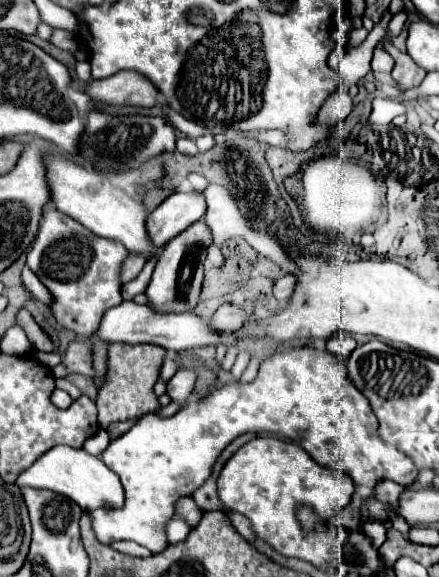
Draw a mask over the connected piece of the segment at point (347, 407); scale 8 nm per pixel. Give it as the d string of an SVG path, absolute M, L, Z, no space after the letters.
M310 346L290 348L286 352L276 352L270 360L264 360L260 364L258 376L249 384L230 383L214 389L202 399L188 402L186 408L170 418L162 418L156 414L142 416L126 434L112 440L108 448L100 454L100 460L120 476L126 500L120 508L96 508L90 514L92 528L98 540L102 544L112 544L112 540L134 540L154 554L162 552L168 546L166 524L174 516L176 500L190 496L198 486L202 486L204 480L210 476L220 452L236 436L250 430L274 432L294 440L320 464L340 468L342 472L346 470L358 486L374 488L378 480L388 478L408 488L418 476L418 468L414 468L414 464L410 464L410 460L406 460L402 452L390 448L388 444L382 444L382 438L376 430L374 414L370 412L370 404L366 404L366 398L354 388L354 384L350 384L344 362L328 350L318 352Z

